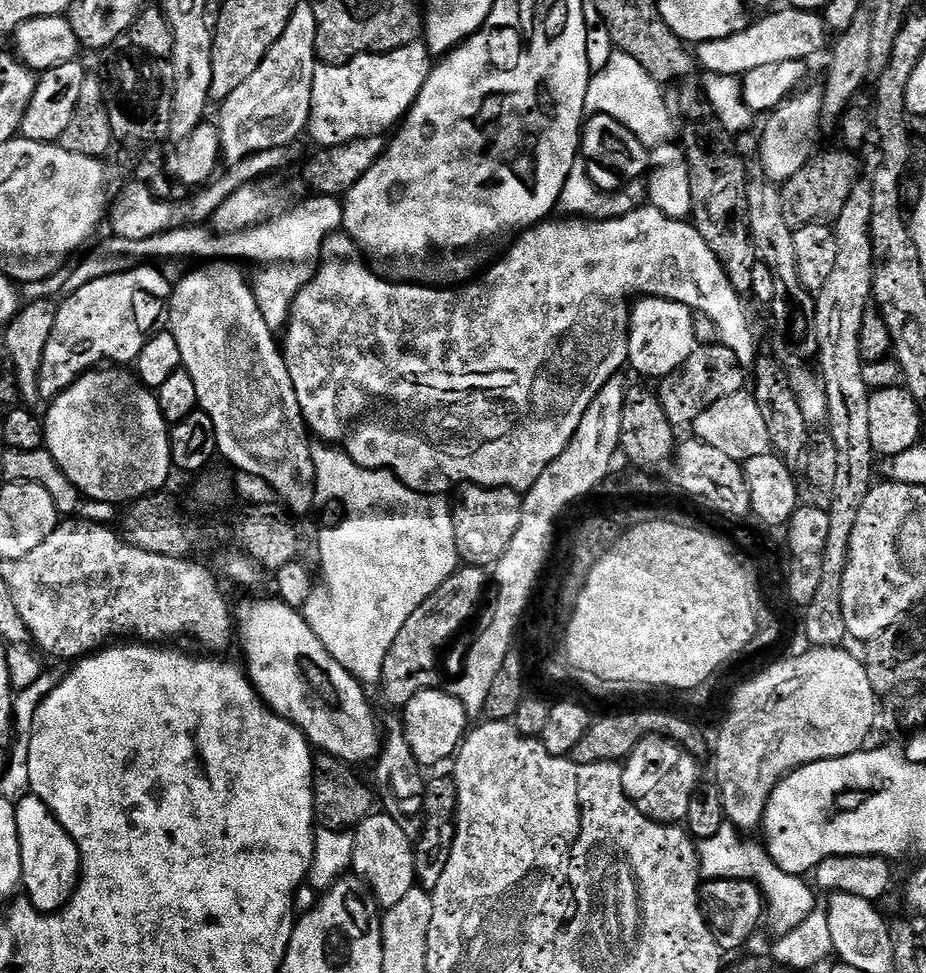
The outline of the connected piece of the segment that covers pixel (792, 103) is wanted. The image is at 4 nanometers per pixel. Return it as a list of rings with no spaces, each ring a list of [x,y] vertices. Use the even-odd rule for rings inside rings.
[[[797,91],[772,109],[760,136],[760,168],[764,171],[761,173],[777,186],[794,178],[794,174],[805,168],[817,151],[816,135],[822,132],[823,98],[819,91],[804,91]]]

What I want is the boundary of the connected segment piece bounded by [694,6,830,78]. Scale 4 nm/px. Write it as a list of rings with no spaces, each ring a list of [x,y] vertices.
[[[781,7],[781,12],[777,10],[769,11],[760,21],[749,23],[748,27],[740,33],[726,38],[718,38],[716,41],[706,41],[697,43],[694,48],[694,56],[701,69],[705,68],[705,73],[714,76],[738,76],[743,78],[750,70],[758,70],[758,66],[774,66],[778,62],[794,62],[802,60],[811,61],[811,56],[816,56],[820,51],[827,49],[830,44],[830,29],[824,23],[823,15],[820,12],[807,12],[801,8]]]

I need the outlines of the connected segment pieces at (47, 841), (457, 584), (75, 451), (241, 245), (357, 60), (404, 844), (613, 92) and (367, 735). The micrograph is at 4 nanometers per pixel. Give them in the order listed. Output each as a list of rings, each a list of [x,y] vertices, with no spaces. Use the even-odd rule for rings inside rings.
[[[35,794],[15,803],[18,842],[22,850],[22,888],[26,898],[45,914],[60,911],[75,892],[80,878],[80,851],[58,818]]]
[[[461,566],[456,569],[454,575],[446,578],[410,618],[406,618],[406,626],[398,630],[398,638],[394,638],[394,646],[390,646],[390,654],[386,654],[386,662],[382,666],[382,678],[380,679],[379,691],[384,691],[384,696],[396,707],[396,710],[403,709],[405,704],[414,698],[414,694],[422,694],[426,690],[437,687],[440,680],[440,651],[452,640],[452,635],[471,618],[476,612],[476,607],[480,604],[480,595],[484,592],[484,587],[489,587],[490,576],[483,568],[473,568],[471,566]]]
[[[161,330],[152,336],[138,361],[140,380],[149,388],[149,392],[134,377],[120,366],[101,366],[85,376],[79,376],[65,392],[47,405],[48,416],[44,421],[44,442],[46,450],[58,462],[58,466],[74,482],[74,486],[88,500],[101,500],[117,506],[127,505],[139,500],[141,496],[151,496],[165,487],[168,475],[174,472],[172,467],[172,442],[170,425],[165,420],[156,401],[155,390],[181,368],[178,342],[174,342],[171,331]]]
[[[316,194],[311,198],[313,200],[298,205],[293,212],[285,210],[265,219],[262,224],[255,224],[253,228],[245,228],[239,232],[213,234],[204,226],[185,226],[172,228],[145,240],[109,235],[108,240],[102,241],[76,269],[68,272],[64,292],[77,292],[82,290],[82,286],[86,286],[86,282],[129,272],[145,262],[155,262],[165,276],[179,278],[197,262],[249,260],[250,263],[257,264],[256,276],[254,272],[251,281],[256,289],[262,314],[273,325],[287,325],[292,299],[311,282],[312,274],[318,267],[321,248],[329,236],[339,233],[344,226],[344,206],[337,197]]]
[[[423,42],[393,52],[356,56],[344,64],[317,63],[307,135],[312,135],[320,148],[333,148],[367,136],[384,136],[387,128],[395,129],[403,121],[433,67],[433,57]]]
[[[373,814],[367,816],[361,824],[354,829],[354,858],[352,859],[351,871],[359,876],[368,886],[368,891],[376,895],[376,903],[381,909],[387,910],[398,906],[406,894],[410,894],[412,888],[417,887],[416,882],[416,849],[414,840],[406,836],[394,818],[387,814]]]
[[[616,50],[605,68],[588,81],[584,110],[585,113],[597,116],[614,116],[622,122],[622,126],[635,133],[639,133],[640,128],[649,124],[649,128],[642,132],[643,139],[648,142],[660,142],[665,139],[664,132],[672,128],[672,116],[668,113],[664,92],[662,85],[641,64],[634,62],[630,54]],[[648,112],[652,112],[649,120]]]
[[[275,598],[269,600],[244,600],[234,612],[234,624],[238,629],[238,648],[244,651],[243,667],[248,673],[256,693],[264,703],[284,720],[289,720],[296,728],[304,731],[309,744],[315,746],[323,755],[345,760],[347,764],[371,765],[380,754],[382,743],[382,724],[376,721],[376,712],[368,701],[365,685],[355,680],[341,664],[328,653],[326,646],[314,634],[311,623],[303,620],[295,608],[286,606]]]

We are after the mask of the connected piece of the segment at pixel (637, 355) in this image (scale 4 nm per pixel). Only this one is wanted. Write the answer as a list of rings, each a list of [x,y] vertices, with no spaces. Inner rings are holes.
[[[657,296],[637,299],[628,318],[628,364],[640,376],[663,378],[677,372],[698,347],[695,340],[694,312],[685,304]]]

